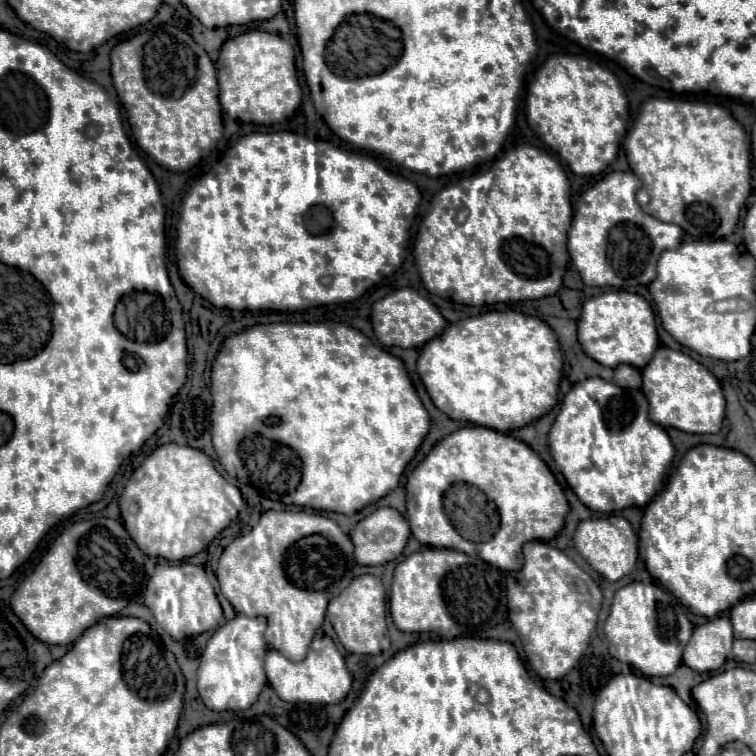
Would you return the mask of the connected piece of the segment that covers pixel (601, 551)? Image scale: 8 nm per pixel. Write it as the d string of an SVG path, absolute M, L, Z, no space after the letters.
M624 516L582 520L574 532L574 544L580 556L610 582L626 576L638 560L638 536Z

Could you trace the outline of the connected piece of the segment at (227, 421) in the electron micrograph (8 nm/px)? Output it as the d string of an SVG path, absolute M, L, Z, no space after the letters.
M342 322L256 324L230 334L216 354L210 390L212 442L220 464L232 478L285 505L342 514L360 512L398 486L406 464L430 428L430 416L406 374L404 362Z

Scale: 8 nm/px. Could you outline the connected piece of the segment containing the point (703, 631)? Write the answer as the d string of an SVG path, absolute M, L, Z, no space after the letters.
M718 616L694 628L694 634L684 648L682 662L698 672L718 670L729 658L734 641L728 616Z

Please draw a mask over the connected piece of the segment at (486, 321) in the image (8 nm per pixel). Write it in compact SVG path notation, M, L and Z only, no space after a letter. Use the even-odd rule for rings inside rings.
M492 310L474 318L452 322L438 338L426 342L420 350L418 374L436 408L452 420L510 432L528 426L556 404L562 374L562 350L552 328L540 318L514 310Z

